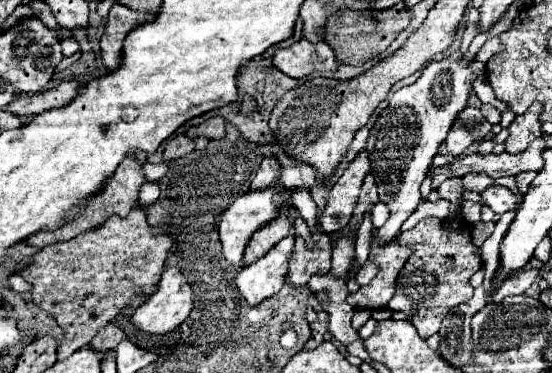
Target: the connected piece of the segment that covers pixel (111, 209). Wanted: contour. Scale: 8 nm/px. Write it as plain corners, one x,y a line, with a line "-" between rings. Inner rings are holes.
125,158
125,160
117,166
115,176
107,182
107,186
105,186
99,194
95,194
95,198
91,198
91,202
89,202
89,206
87,206
87,210
85,210
83,216
75,218
75,220
69,222
69,224
63,224
63,226
61,226
59,230
55,230
55,232
41,232
41,234
35,234
35,236
31,236
31,238
25,238
25,244
37,246
37,248
45,248
45,246
49,246
49,244
53,244
53,242
65,242
65,240
71,240
71,238
75,238
75,236
79,236
79,234
83,234
83,232
95,230
95,228
103,226
103,224
105,224
111,216
115,216
115,214
119,214
121,218
125,218
125,216
137,206
139,188
141,188
143,184
145,184
145,176
143,176
143,170
141,170
141,162
137,162
137,160
133,160
133,158

